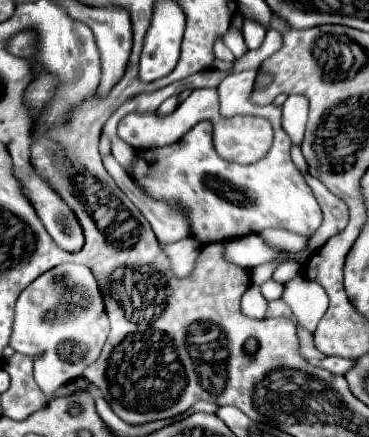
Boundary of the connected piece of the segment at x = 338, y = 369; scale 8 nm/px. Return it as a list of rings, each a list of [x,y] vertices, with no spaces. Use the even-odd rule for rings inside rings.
[[[322,358],[318,360],[318,366],[332,372],[332,374],[344,374],[348,368],[352,368],[352,360],[346,360],[346,358]]]

